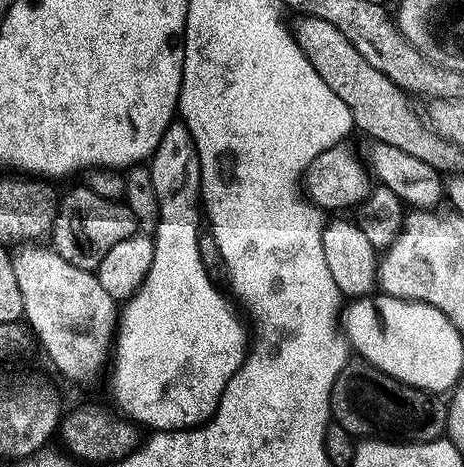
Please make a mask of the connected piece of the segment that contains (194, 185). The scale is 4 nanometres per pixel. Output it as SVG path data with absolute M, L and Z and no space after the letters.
M172 120L165 135L161 135L161 143L149 158L149 168L156 199L159 201L159 219L153 232L153 267L149 269L149 275L138 291L127 298L119 315L117 336L113 341L113 364L110 366L111 397L115 400L114 408L144 430L189 429L215 416L215 408L219 406L229 379L233 379L247 357L249 333L243 330L226 295L211 282L203 266L198 225L201 213L197 208L201 197L199 156L195 140L182 120Z

